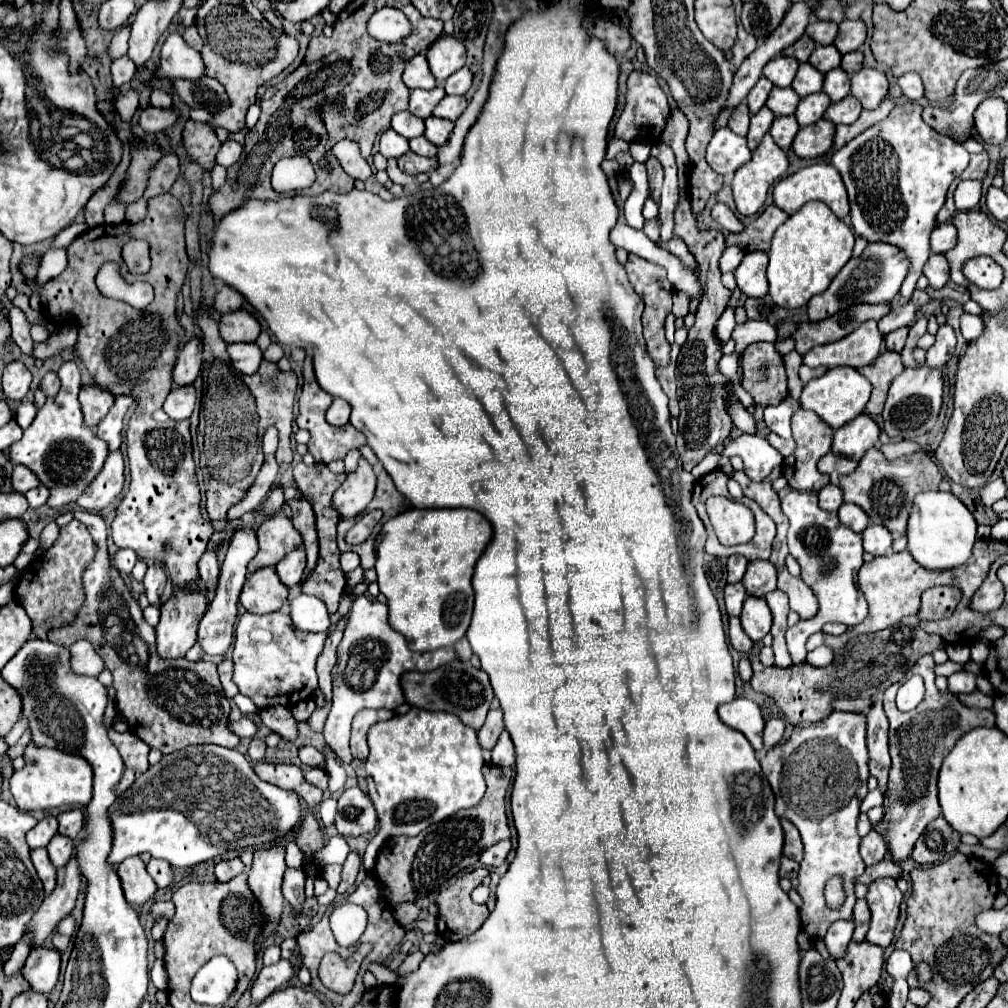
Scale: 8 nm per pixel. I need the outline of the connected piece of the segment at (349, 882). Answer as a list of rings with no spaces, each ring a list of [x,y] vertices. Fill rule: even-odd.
[[[350,852],[344,866],[342,866],[342,882],[338,886],[338,894],[346,894],[354,886],[360,866],[362,866],[362,860],[360,860],[358,852]]]

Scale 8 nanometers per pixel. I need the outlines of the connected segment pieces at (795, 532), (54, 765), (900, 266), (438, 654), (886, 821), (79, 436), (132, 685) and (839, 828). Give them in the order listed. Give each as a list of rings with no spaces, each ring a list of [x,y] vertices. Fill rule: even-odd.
[[[792,490],[782,498],[782,512],[786,514],[786,518],[790,520],[790,528],[788,528],[788,548],[790,554],[798,560],[800,568],[802,568],[802,580],[814,590],[816,598],[818,598],[818,614],[808,620],[808,622],[798,622],[796,626],[788,628],[786,631],[786,645],[794,664],[800,664],[806,660],[806,640],[810,634],[822,630],[822,626],[826,622],[838,622],[838,624],[846,624],[846,626],[858,626],[866,614],[868,614],[868,604],[856,584],[856,574],[862,566],[862,536],[852,532],[848,526],[840,524],[838,514],[836,512],[826,512],[822,508],[818,508],[818,500],[816,494],[812,492],[798,492]],[[832,558],[836,560],[836,568],[832,568],[832,572],[828,572],[828,576],[824,576],[824,572],[820,572],[820,568],[824,568],[824,564],[830,564]]]
[[[28,744],[24,752],[24,768],[10,778],[10,790],[20,810],[44,810],[56,806],[86,806],[92,800],[92,766],[76,754],[66,754],[54,748],[36,748]]]
[[[870,242],[860,258],[850,258],[848,264],[832,280],[832,284],[820,296],[814,296],[808,302],[808,316],[810,320],[824,320],[852,302],[890,302],[898,294],[906,276],[908,258],[904,252],[900,252],[900,248],[884,242]]]
[[[352,596],[352,606],[348,610],[348,624],[344,626],[344,638],[338,646],[338,662],[332,670],[332,710],[324,726],[324,738],[328,746],[336,752],[342,764],[354,760],[348,740],[350,724],[356,712],[366,708],[396,710],[404,704],[404,694],[400,686],[400,676],[412,670],[434,670],[444,664],[452,664],[456,652],[452,648],[438,648],[434,652],[416,654],[408,648],[404,636],[400,636],[388,622],[388,606],[380,600],[370,600],[368,596]]]
[[[922,656],[906,676],[920,674],[926,684],[926,696],[924,700],[910,712],[900,712],[896,708],[896,690],[900,682],[892,684],[884,692],[884,712],[890,722],[890,756],[892,756],[892,770],[890,770],[890,780],[888,780],[888,794],[884,796],[884,818],[880,824],[874,828],[884,836],[884,840],[890,846],[890,852],[896,860],[902,860],[912,854],[912,848],[924,828],[940,816],[940,804],[938,804],[938,790],[936,790],[936,778],[940,764],[944,756],[954,748],[956,740],[970,732],[970,716],[972,716],[972,728],[978,726],[988,726],[994,728],[994,712],[992,710],[978,710],[978,708],[968,708],[956,700],[954,694],[950,692],[938,692],[934,684],[934,658]],[[902,730],[908,732],[908,738],[912,738],[912,772],[906,772],[906,762],[902,756]]]
[[[66,362],[58,370],[62,388],[54,398],[48,398],[44,408],[36,414],[34,422],[24,430],[22,440],[12,444],[12,464],[24,464],[36,472],[40,482],[50,488],[50,508],[62,508],[76,502],[82,490],[100,472],[106,458],[106,444],[84,426],[82,408],[78,402],[80,370],[74,362]]]
[[[76,510],[74,518],[86,524],[100,554],[84,570],[86,602],[70,626],[48,632],[48,640],[70,648],[78,640],[88,640],[96,654],[112,672],[116,688],[116,710],[126,720],[132,734],[142,738],[150,748],[170,754],[190,744],[218,744],[234,748],[240,738],[226,728],[230,702],[218,682],[216,664],[190,662],[186,658],[166,660],[156,652],[156,632],[142,618],[142,608],[132,598],[122,576],[110,568],[106,554],[106,524],[100,514]]]
[[[832,712],[820,722],[796,724],[790,740],[782,742],[774,750],[768,750],[762,758],[762,774],[768,778],[772,792],[776,796],[776,816],[788,818],[800,832],[804,844],[804,858],[798,870],[798,894],[802,896],[802,922],[808,936],[822,938],[828,926],[840,918],[852,918],[852,908],[856,904],[854,878],[864,872],[864,862],[858,854],[860,836],[856,832],[856,822],[860,814],[860,804],[866,796],[868,780],[868,750],[866,750],[866,716],[858,712]],[[832,876],[842,876],[846,886],[846,902],[840,908],[830,908],[824,900],[824,886]]]

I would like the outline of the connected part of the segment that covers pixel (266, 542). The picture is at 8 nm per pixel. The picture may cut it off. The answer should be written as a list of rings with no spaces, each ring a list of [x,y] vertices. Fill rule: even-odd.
[[[284,514],[264,518],[264,522],[258,526],[256,536],[258,536],[260,552],[250,560],[248,572],[256,572],[258,568],[264,566],[276,566],[276,562],[282,560],[284,554],[302,546],[302,538],[298,530]]]

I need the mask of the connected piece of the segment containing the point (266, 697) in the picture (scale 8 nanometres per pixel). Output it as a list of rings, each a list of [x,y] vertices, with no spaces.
[[[276,610],[270,614],[242,614],[234,630],[234,674],[232,682],[240,694],[248,696],[258,708],[286,706],[294,708],[300,700],[308,700],[318,690],[316,660],[324,648],[328,632],[300,632],[292,628],[288,612]]]

